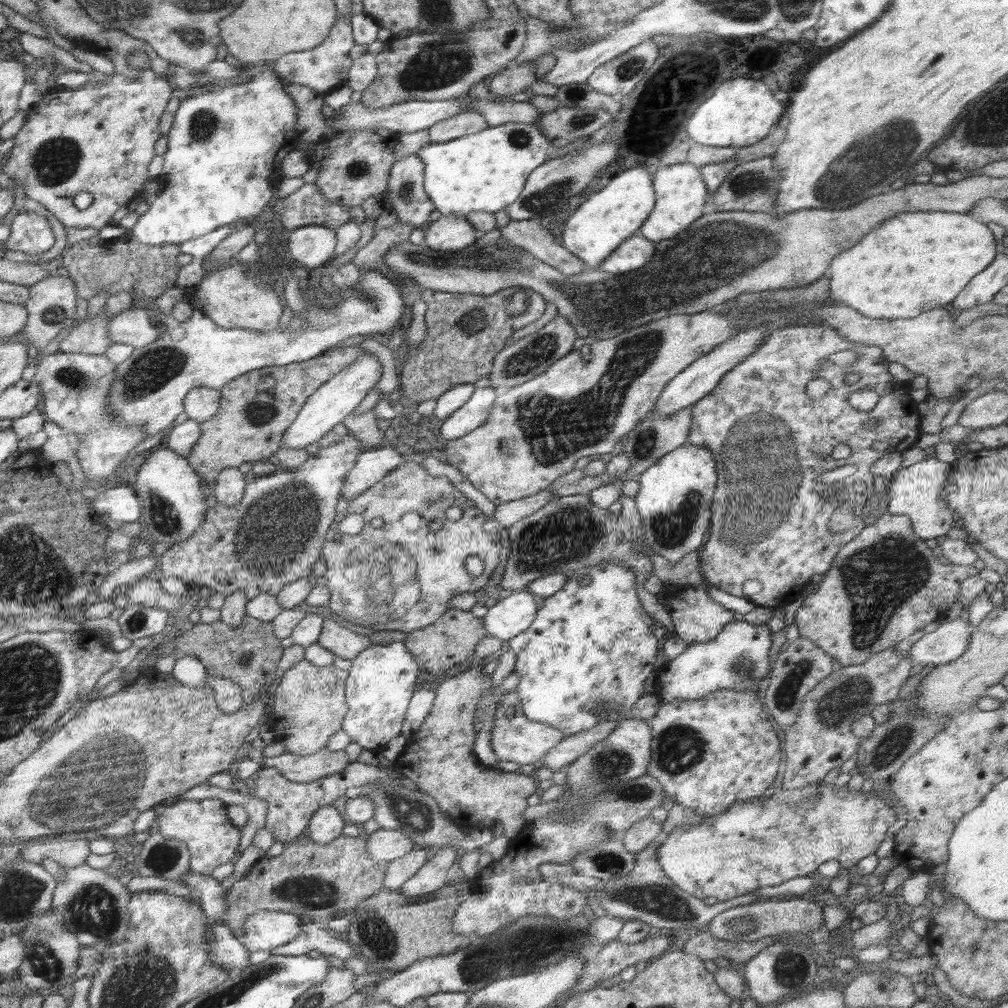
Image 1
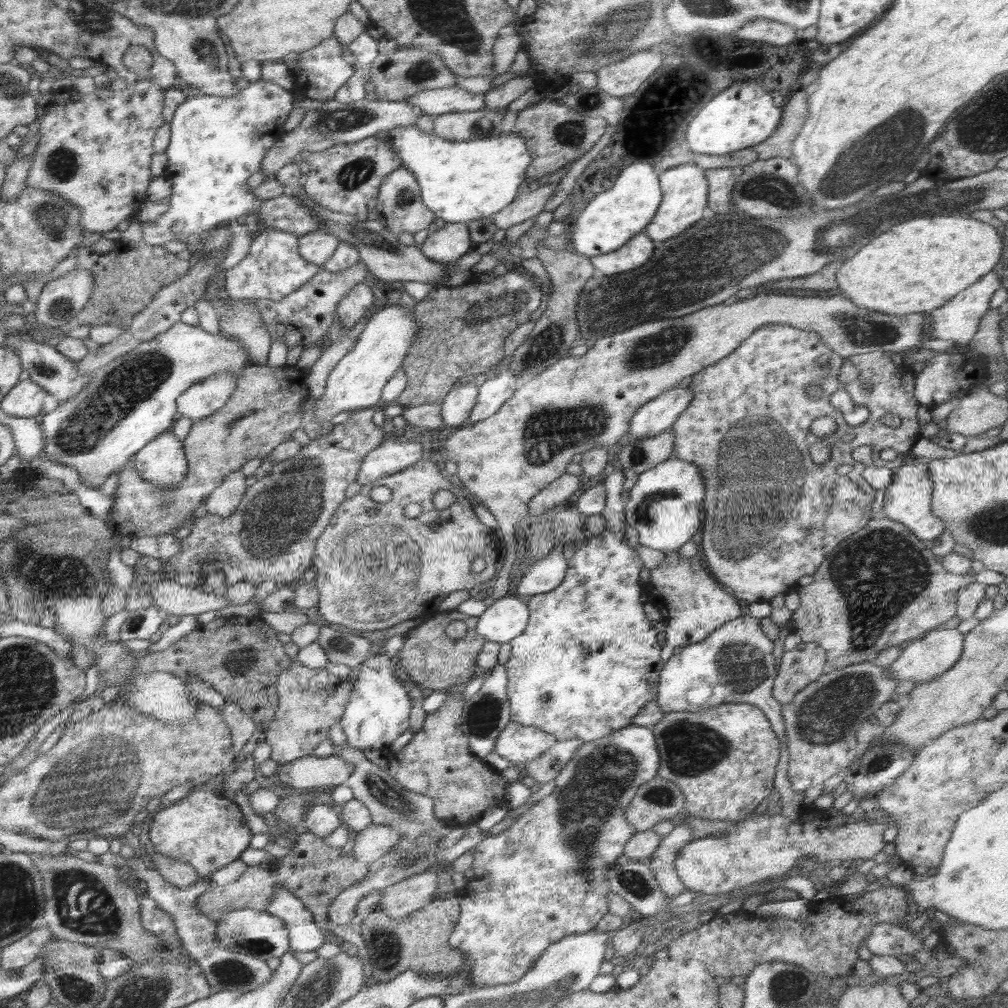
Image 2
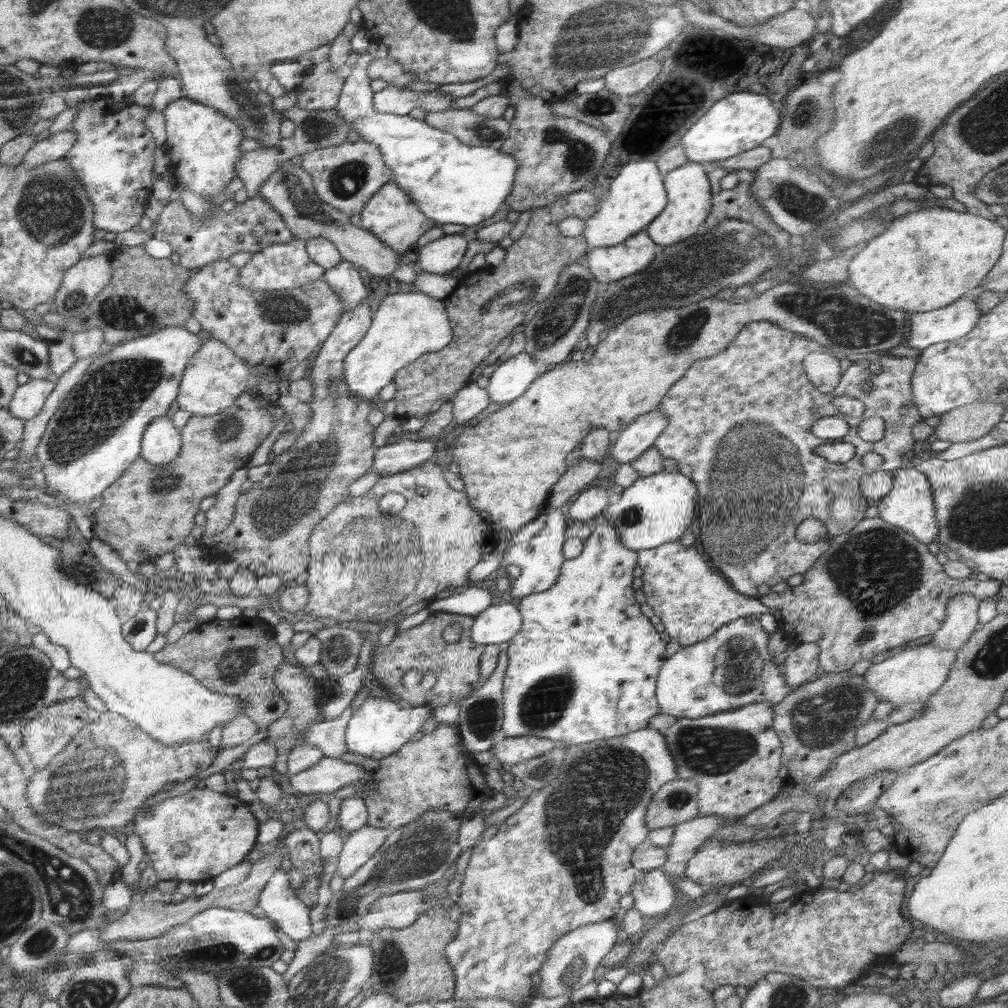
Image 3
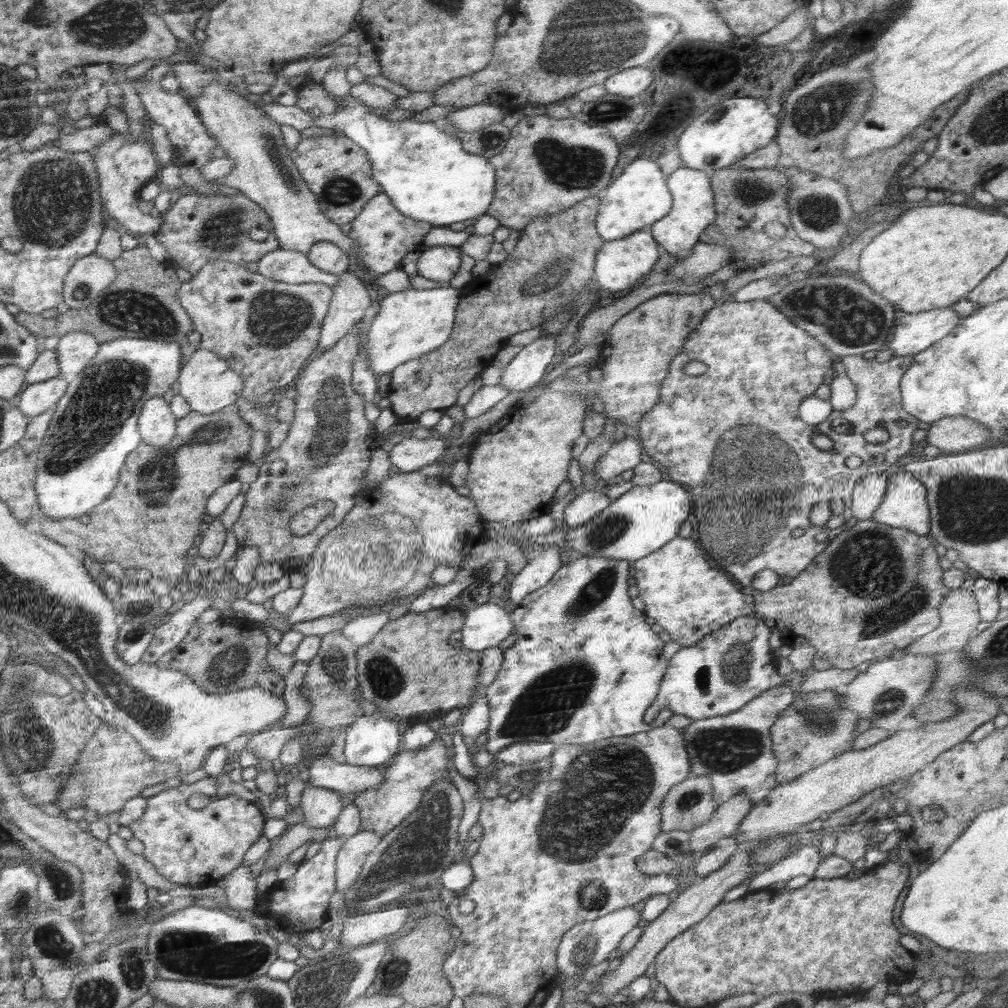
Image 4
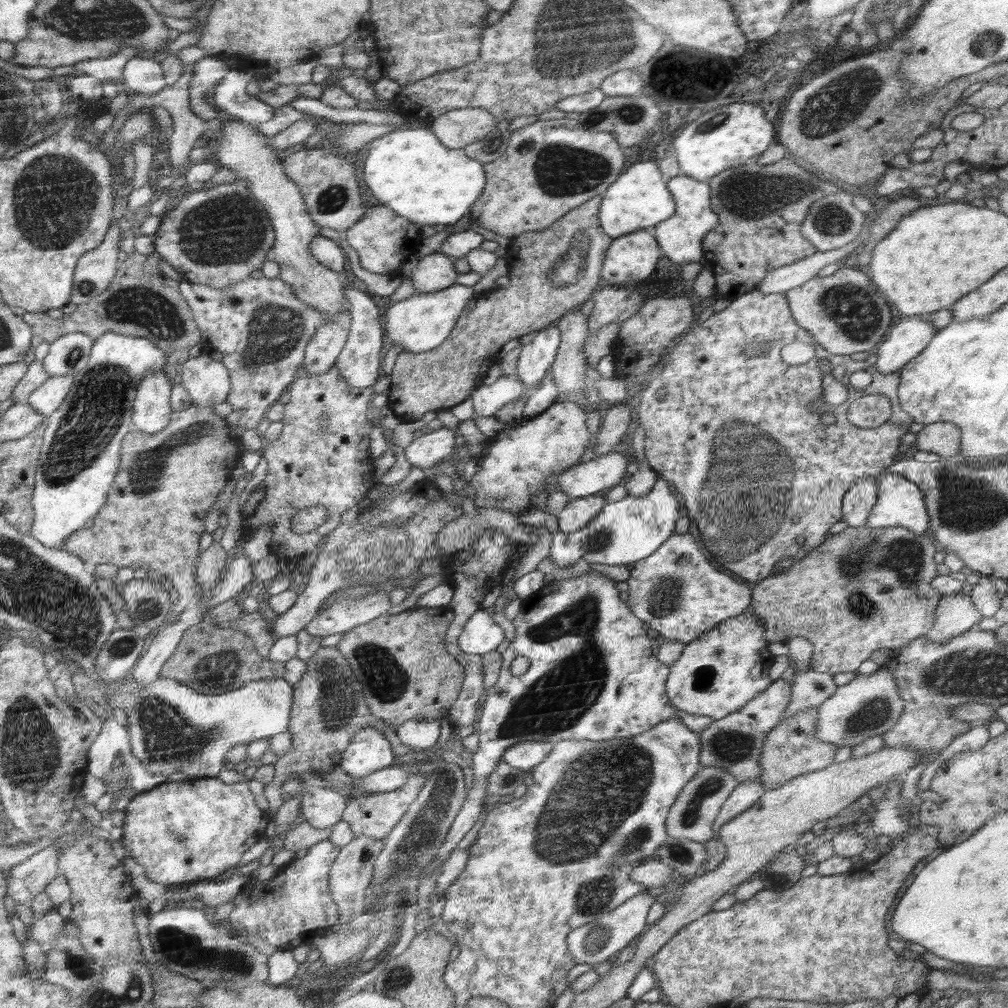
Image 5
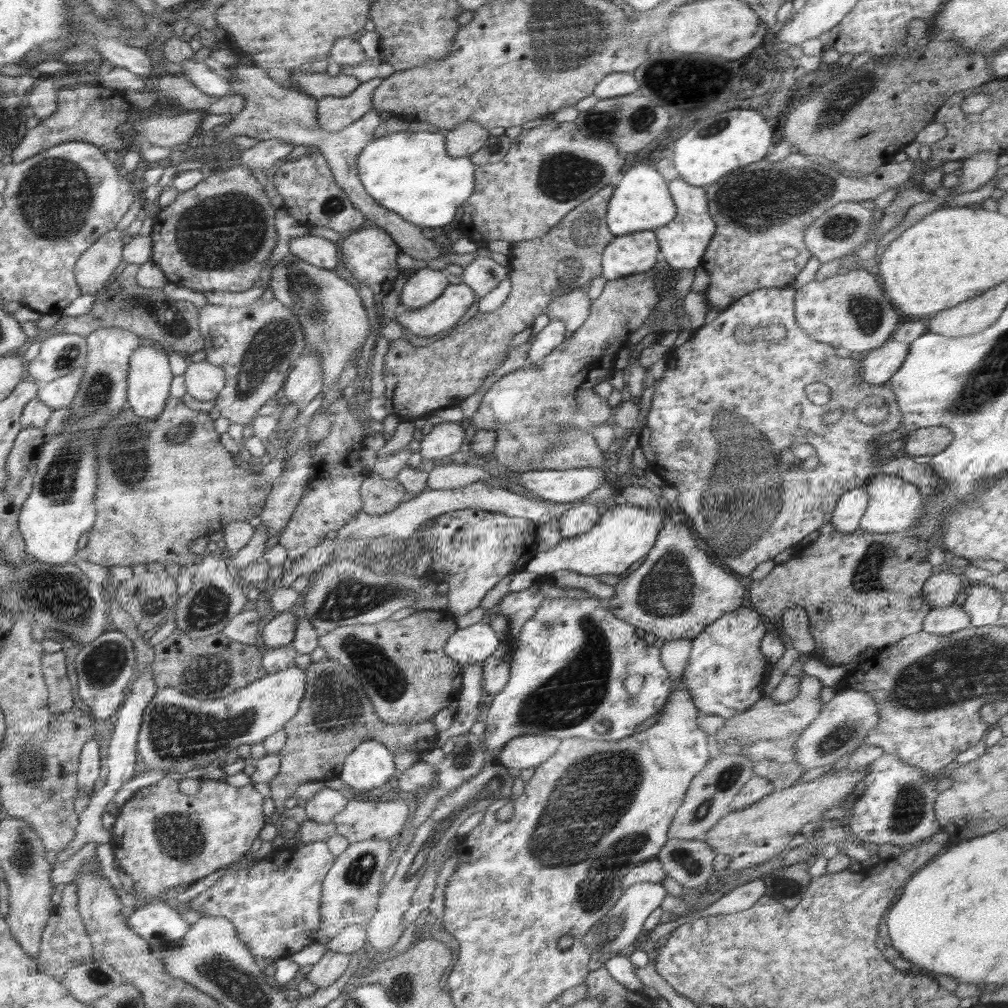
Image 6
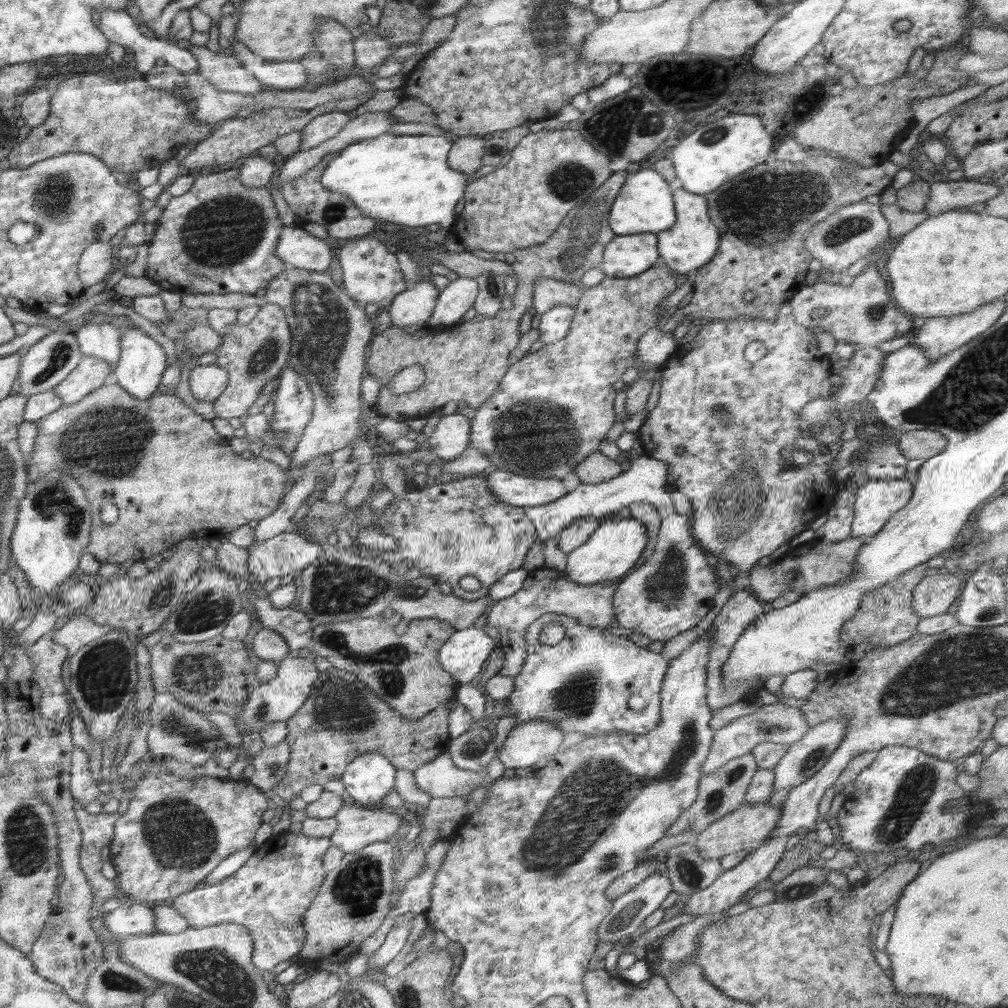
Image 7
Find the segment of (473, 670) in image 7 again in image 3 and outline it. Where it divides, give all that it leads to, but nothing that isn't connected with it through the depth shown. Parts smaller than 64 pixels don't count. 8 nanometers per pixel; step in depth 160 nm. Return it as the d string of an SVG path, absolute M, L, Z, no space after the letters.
M508 597L474 617L470 640L478 645L508 643L522 628L522 614Z

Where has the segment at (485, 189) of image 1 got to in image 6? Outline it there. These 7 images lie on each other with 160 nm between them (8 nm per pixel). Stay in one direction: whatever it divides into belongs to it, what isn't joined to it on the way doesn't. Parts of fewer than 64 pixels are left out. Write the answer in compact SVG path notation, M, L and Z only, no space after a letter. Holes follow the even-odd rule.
M186 59L181 66L184 68L184 74L189 78L189 81L204 94L215 97L235 94L228 79L213 72L205 62ZM398 132L368 140L356 158L358 179L366 193L404 220L436 228L451 224L459 206L474 192L474 165L468 157L453 158L445 150L446 138L438 132Z

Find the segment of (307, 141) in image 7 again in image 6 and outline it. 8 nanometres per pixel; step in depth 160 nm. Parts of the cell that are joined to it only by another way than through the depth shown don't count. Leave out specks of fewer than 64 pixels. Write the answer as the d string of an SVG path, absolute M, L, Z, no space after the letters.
M373 78L360 83L350 94L318 98L317 123L330 133L342 131L373 109L372 95L383 80Z

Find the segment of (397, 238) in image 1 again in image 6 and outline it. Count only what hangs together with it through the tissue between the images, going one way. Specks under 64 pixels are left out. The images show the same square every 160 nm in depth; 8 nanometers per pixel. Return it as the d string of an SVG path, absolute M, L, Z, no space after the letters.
M257 298L252 304L240 308L207 303L200 312L200 328L204 336L210 336L210 346L203 347L203 351L207 354L206 360L210 364L220 365L228 376L228 383L217 396L215 406L220 411L220 415L228 419L231 424L246 426L258 418L260 407L278 394L278 388L288 378L292 360L302 352L304 346L307 346L304 329L301 328L300 320L292 309L286 308L285 304L275 298L271 301Z

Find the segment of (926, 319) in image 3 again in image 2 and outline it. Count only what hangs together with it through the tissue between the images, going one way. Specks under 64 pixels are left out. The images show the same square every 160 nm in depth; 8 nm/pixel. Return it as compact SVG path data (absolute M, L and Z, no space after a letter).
M990 272L982 279L971 284L968 288L962 289L954 298L929 314L929 338L936 340L955 340L958 344L967 344L977 332L980 319L986 310L990 308L990 299L998 288L1000 288L1000 277L996 272Z

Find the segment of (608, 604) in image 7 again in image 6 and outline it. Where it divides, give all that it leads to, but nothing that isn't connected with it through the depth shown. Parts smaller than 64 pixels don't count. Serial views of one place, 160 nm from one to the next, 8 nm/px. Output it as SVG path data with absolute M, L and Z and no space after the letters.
M538 576L534 582L520 592L506 595L500 602L498 614L508 623L507 639L504 641L510 648L510 654L518 649L518 635L528 620L534 617L545 598L586 598L591 596L588 591L579 588L561 588L545 576Z

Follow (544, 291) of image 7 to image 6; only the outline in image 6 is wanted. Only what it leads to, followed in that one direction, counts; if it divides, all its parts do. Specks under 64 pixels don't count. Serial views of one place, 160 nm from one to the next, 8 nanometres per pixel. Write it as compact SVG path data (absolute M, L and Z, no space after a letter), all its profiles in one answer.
M574 289L566 294L554 297L546 309L550 319L562 319L565 322L566 335L571 334L588 318L591 307L590 297L585 289Z

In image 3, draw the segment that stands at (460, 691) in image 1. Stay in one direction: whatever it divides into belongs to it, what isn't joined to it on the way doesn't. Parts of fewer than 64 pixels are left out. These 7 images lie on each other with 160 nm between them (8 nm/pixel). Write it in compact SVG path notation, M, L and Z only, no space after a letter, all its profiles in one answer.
M440 722L436 731L423 735L420 740L410 740L394 755L380 761L380 766L374 770L374 773L377 789L373 793L362 796L367 806L367 825L385 828L389 832L412 823L423 812L430 809L442 809L462 817L474 815L480 803L494 795L484 780L485 769L477 764L472 754L463 750L457 727L447 722Z

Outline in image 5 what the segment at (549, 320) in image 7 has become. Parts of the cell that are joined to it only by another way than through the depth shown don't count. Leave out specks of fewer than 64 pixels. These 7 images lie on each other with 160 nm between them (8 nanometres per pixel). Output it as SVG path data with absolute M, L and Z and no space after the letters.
M552 324L539 330L529 344L521 346L521 353L514 375L525 386L534 386L542 381L546 370L550 368L556 358L560 337L559 328Z

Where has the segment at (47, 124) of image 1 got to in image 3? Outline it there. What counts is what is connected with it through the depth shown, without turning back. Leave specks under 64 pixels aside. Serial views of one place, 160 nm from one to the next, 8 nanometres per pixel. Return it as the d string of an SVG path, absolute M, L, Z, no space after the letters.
M110 96L87 99L78 105L78 117L67 128L76 136L76 143L66 152L64 160L68 162L72 174L83 184L86 196L94 205L95 225L102 230L118 233L134 228L144 214L144 204L151 198L154 140L150 130L144 126L144 119L150 114L148 107L134 103L131 98L122 102L113 101Z

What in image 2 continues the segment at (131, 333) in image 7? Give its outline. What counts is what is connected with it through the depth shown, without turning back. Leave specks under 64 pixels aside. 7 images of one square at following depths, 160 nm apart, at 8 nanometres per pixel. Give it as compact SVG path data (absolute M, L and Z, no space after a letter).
M171 430L161 432L134 456L138 472L165 494L161 507L167 509L169 494L188 471L184 444Z

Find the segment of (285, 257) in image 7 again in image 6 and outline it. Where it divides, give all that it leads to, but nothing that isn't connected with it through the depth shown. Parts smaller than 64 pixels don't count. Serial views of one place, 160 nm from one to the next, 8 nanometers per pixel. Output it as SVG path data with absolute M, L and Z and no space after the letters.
M308 234L293 238L289 241L288 248L290 254L320 269L334 270L338 264L338 248L320 236Z

